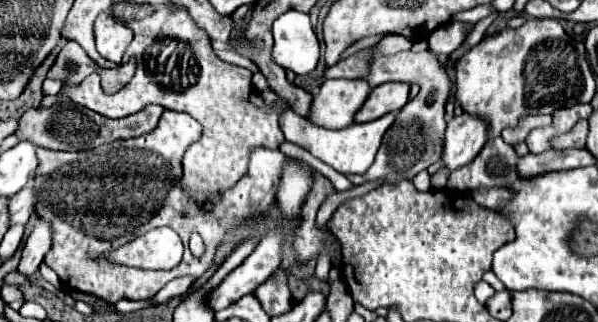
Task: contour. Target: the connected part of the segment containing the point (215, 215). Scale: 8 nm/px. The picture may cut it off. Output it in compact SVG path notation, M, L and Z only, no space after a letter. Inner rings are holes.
M166 109L154 131L134 137L134 139L114 141L110 145L102 145L100 149L74 151L74 153L52 151L52 149L42 149L42 147L36 149L38 167L36 167L36 175L32 177L34 189L36 189L36 213L38 213L38 217L46 219L52 227L52 245L44 257L44 263L48 261L48 267L52 267L58 273L60 281L68 289L92 293L92 295L98 295L110 303L116 303L122 297L148 299L154 293L158 293L174 277L180 277L180 275L202 277L212 267L216 249L222 243L226 231L232 231L234 227L244 225L248 221L258 221L262 215L268 217L268 209L276 203L276 191L278 191L278 183L282 177L282 169L288 161L288 157L284 153L280 153L278 149L276 151L266 149L266 147L254 149L250 153L248 173L238 181L238 185L234 185L228 191L222 191L222 195L218 195L214 201L208 201L206 207L192 203L186 197L184 189L180 189L180 185L178 185L178 177L182 177L182 155L188 149L188 145L200 137L200 129L202 127L198 125L198 121L194 121L194 117L190 117L188 113ZM162 225L178 231L178 235L184 243L184 259L180 261L178 267L174 267L170 271L142 271L136 267L117 265L108 261L106 253L118 249L118 247L112 247L114 239L118 239L118 237L134 239L134 237L144 235L148 229L162 227ZM192 231L196 231L206 243L208 251L202 259L192 257L192 253L188 249L188 239L190 239Z

